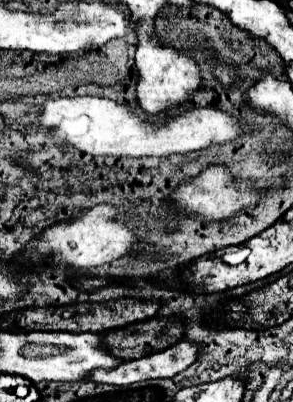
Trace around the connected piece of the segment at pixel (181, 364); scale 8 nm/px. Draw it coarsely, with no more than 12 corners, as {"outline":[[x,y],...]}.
{"outline":[[180,341],[160,353],[124,361],[112,371],[96,369],[90,381],[130,385],[174,377],[200,351]]}

